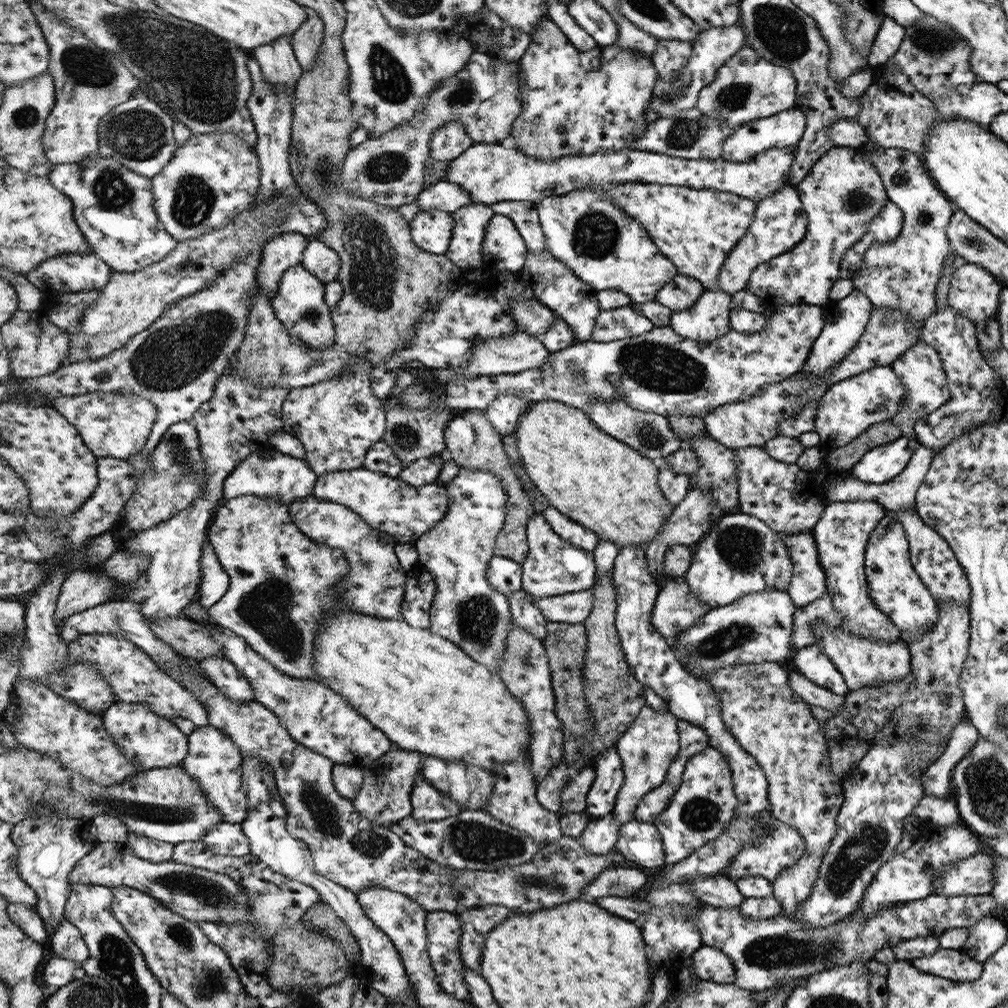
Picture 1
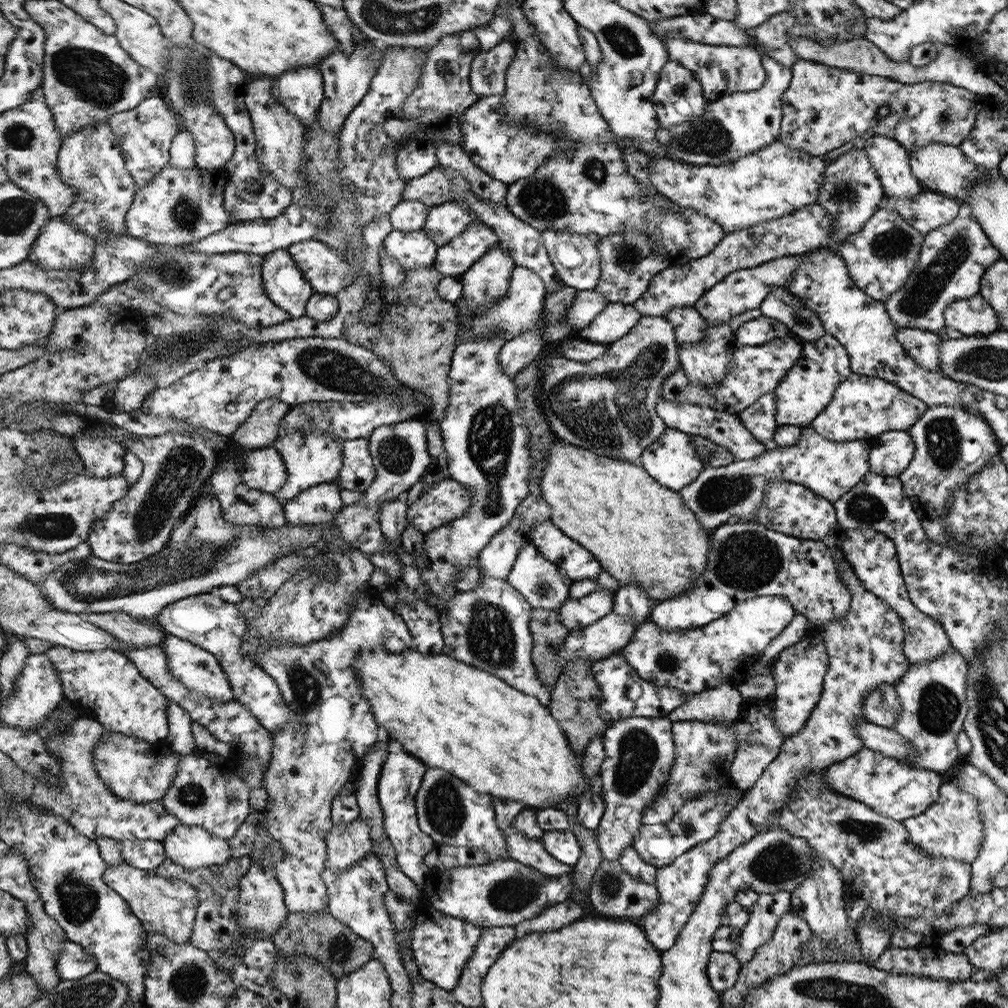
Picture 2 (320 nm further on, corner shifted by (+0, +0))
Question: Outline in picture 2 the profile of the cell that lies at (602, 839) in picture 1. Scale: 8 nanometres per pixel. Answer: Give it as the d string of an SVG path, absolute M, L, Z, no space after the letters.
M570 829L545 831L541 836L545 849L559 862L573 867L581 857L580 840Z

